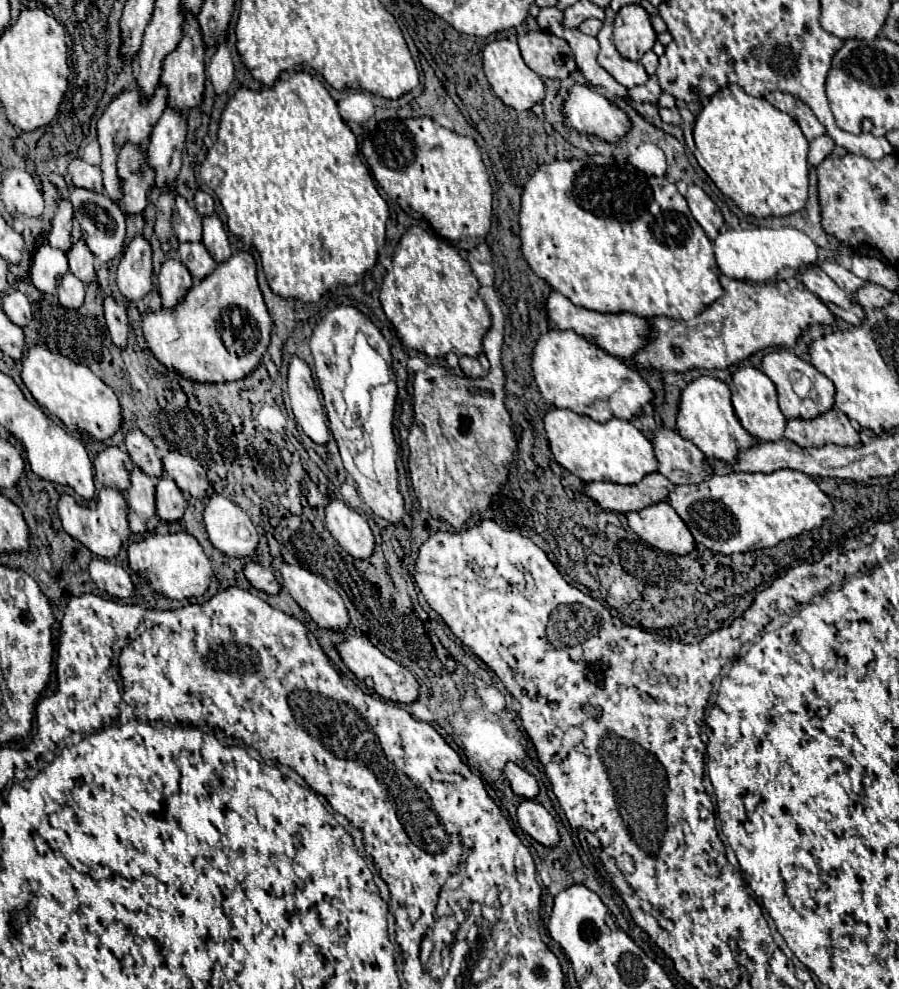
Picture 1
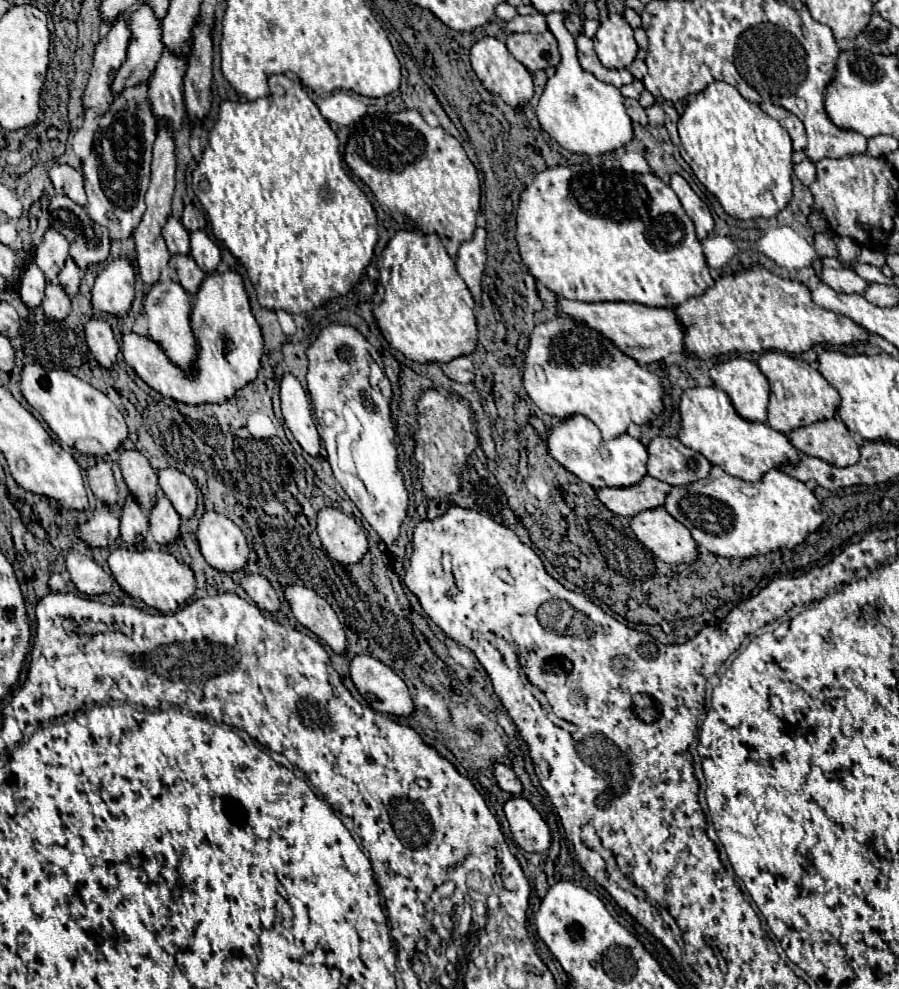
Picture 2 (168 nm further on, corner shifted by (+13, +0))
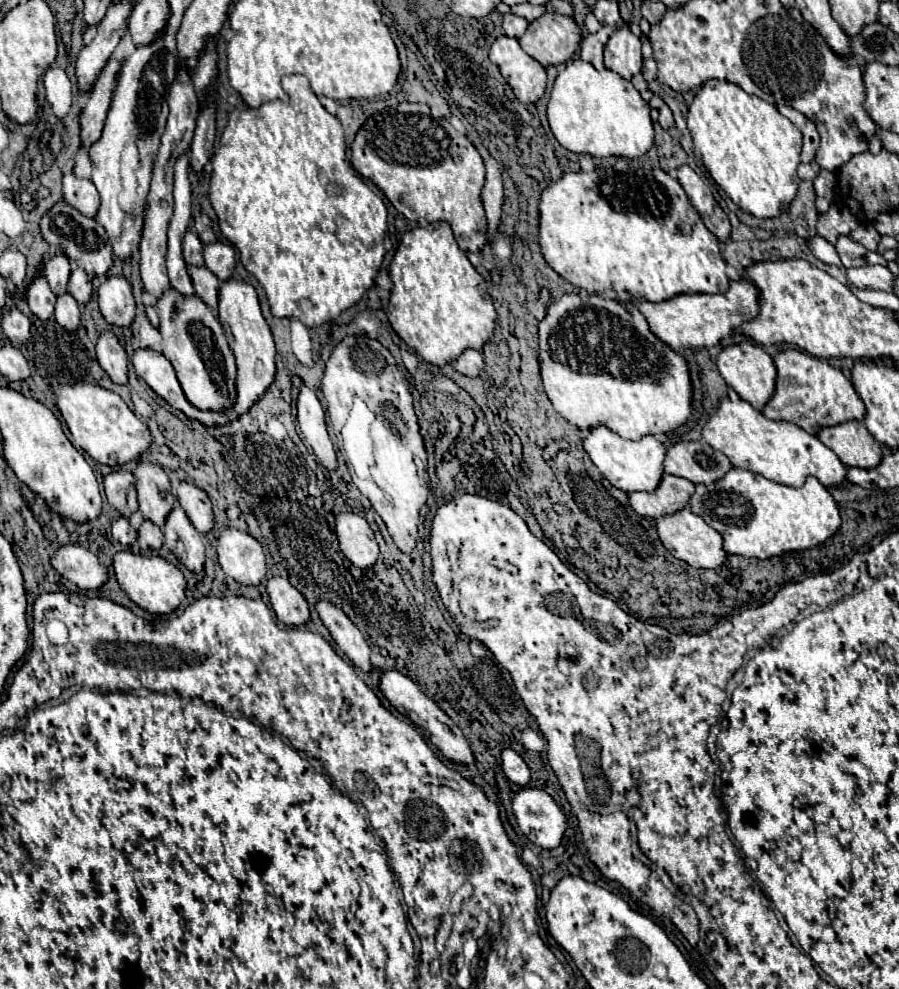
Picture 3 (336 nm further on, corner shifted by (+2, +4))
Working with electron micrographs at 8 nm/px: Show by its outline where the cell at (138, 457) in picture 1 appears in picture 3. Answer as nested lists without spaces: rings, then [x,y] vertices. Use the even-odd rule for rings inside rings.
[[[139,462],[133,474],[139,494],[139,514],[161,528],[175,504],[167,474],[151,462]]]

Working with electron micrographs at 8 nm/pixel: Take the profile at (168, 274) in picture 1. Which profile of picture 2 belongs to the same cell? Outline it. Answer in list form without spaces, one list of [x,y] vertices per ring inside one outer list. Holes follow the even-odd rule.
[[[158,280],[150,286],[146,298],[144,298],[144,314],[148,316],[148,328],[150,338],[156,340],[164,352],[176,362],[178,366],[190,368],[196,356],[196,340],[192,338],[188,314],[190,314],[190,298],[186,290],[174,282],[174,280]]]

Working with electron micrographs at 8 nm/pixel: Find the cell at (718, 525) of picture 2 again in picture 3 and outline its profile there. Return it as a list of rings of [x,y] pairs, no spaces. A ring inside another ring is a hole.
[[[731,468],[719,482],[699,484],[691,496],[689,508],[723,534],[725,550],[729,554],[759,560],[813,548],[831,538],[841,526],[839,508],[833,496],[813,476],[809,476],[801,488],[791,488],[759,474]]]

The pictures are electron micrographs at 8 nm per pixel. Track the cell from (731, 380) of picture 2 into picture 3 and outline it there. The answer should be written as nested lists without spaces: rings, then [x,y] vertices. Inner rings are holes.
[[[743,340],[741,344],[733,344],[733,346],[723,348],[719,352],[719,356],[717,356],[717,366],[719,366],[719,372],[725,378],[725,382],[745,402],[749,402],[755,410],[761,410],[767,404],[767,400],[773,396],[773,392],[775,392],[777,370],[775,370],[773,358],[761,346],[757,346],[757,344],[749,342],[749,340]]]

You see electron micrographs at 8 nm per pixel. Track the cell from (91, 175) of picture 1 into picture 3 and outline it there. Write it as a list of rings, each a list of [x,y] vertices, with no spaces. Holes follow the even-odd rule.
[[[71,172],[63,176],[63,198],[83,216],[95,218],[99,210],[99,194],[91,180],[75,178]]]

